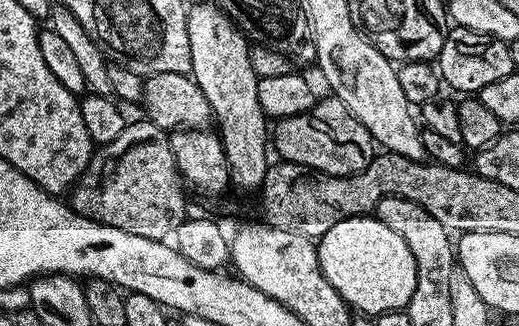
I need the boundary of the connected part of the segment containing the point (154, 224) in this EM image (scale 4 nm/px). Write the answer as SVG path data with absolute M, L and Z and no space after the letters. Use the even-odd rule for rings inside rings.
M146 119L132 120L113 143L92 152L87 170L69 190L69 204L82 217L129 231L129 235L167 241L189 216L182 188L168 130Z

